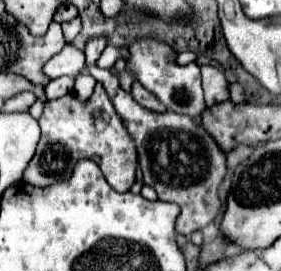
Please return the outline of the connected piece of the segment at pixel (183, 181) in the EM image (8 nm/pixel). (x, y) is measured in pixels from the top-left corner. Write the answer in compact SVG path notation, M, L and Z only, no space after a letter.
M104 35L88 39L84 47L86 71L104 85L116 113L122 117L124 127L134 139L140 169L144 173L144 185L154 187L160 201L172 201L180 205L182 211L176 219L176 231L190 237L190 233L200 231L202 227L212 223L220 213L222 203L218 197L218 187L226 175L226 155L214 141L214 137L204 129L200 117L192 119L188 115L172 111L166 111L166 115L154 113L136 103L134 97L120 87L120 79L114 73L110 73L110 69L102 69L96 65L106 45L108 39Z

